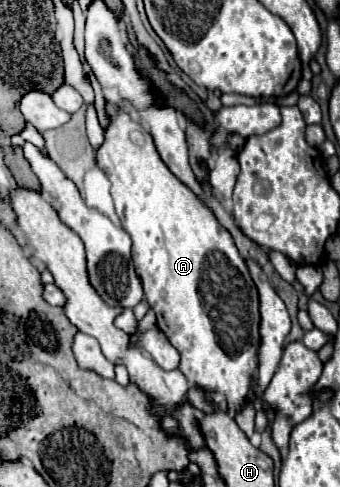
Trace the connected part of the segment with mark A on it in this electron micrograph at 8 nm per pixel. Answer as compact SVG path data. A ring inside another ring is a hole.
M108 103L110 127L106 129L104 145L98 149L98 167L112 183L112 199L116 213L122 221L122 229L132 237L132 261L138 277L142 279L146 299L156 313L158 329L180 353L180 371L192 385L202 391L222 393L228 401L228 409L242 411L256 371L258 371L258 347L260 347L260 313L258 291L248 273L244 259L240 257L228 231L220 227L214 213L162 163L150 133L130 119L128 113Z

